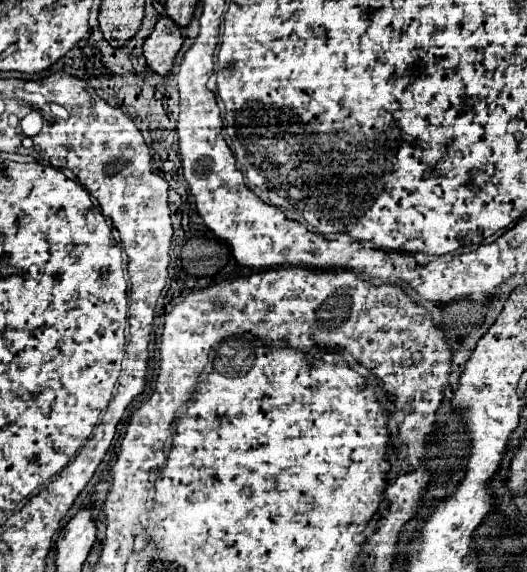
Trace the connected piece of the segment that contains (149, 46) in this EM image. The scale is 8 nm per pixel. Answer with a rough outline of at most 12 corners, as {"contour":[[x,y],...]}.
{"contour":[[168,16],[144,42],[152,72],[166,78],[182,48],[180,28]]}

